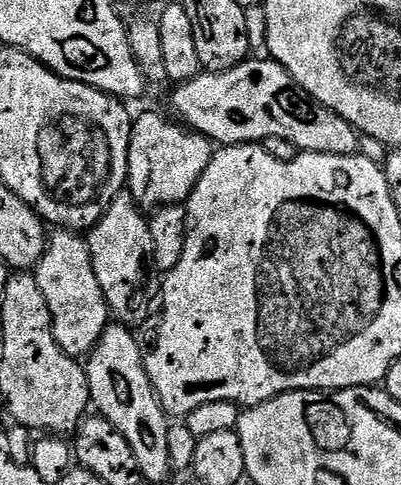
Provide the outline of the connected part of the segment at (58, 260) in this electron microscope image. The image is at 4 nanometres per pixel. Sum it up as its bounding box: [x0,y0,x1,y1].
[34,229,110,360]

